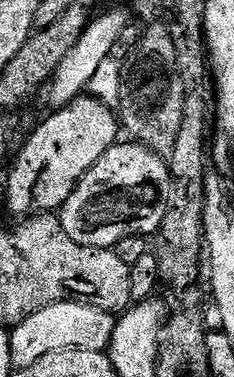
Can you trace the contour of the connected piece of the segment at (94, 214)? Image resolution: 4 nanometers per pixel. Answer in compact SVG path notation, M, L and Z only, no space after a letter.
M117 143L110 146L106 155L102 155L102 159L98 159L98 163L94 163L94 167L90 167L88 174L80 180L64 208L59 210L61 225L75 243L86 247L102 248L111 246L128 236L155 235L160 230L160 224L168 210L170 175L167 160L163 156L160 158L154 150L147 149L144 146L147 144L128 144L132 145Z

